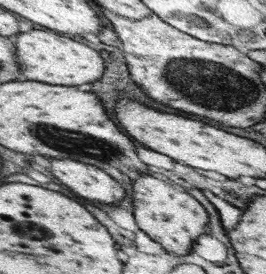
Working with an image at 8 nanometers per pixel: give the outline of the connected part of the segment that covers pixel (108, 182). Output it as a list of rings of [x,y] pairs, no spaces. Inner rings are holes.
[[[50,158],[50,172],[72,192],[103,207],[118,205],[124,198],[124,188],[104,170],[76,160]]]

